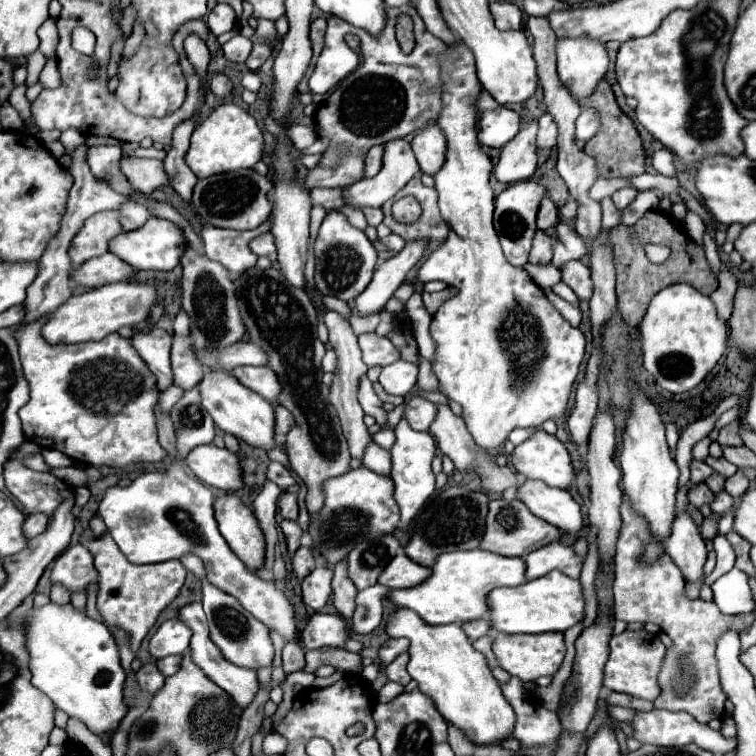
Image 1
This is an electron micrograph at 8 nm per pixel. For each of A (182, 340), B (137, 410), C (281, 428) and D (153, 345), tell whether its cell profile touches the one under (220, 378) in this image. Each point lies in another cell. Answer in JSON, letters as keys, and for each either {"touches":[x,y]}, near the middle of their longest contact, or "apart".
{"A":{"touches":[201,378]},"B":"apart","C":{"touches":[274,423]},"D":"apart"}

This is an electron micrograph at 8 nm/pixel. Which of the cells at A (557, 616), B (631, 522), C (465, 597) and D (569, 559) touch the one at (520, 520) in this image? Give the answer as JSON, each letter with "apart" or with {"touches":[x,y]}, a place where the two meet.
{"A":"apart","B":"apart","C":{"touches":[501,554]},"D":{"touches":[541,546]}}

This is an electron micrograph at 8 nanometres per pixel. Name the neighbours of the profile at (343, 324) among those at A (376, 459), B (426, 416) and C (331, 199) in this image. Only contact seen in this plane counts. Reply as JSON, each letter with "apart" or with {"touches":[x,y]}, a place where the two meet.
{"A":{"touches":[366,449]},"B":"apart","C":"apart"}

